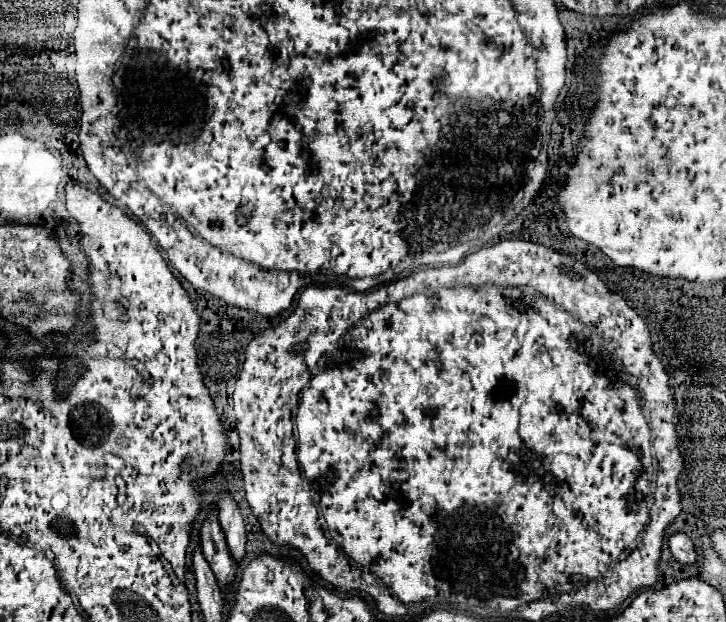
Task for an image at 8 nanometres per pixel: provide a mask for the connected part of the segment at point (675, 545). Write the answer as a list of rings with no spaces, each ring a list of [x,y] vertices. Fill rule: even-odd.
[[[674,532],[670,534],[668,538],[668,546],[670,546],[670,552],[674,554],[674,558],[682,564],[690,564],[696,560],[696,552],[694,552],[694,544],[690,540],[688,534],[684,532]]]

